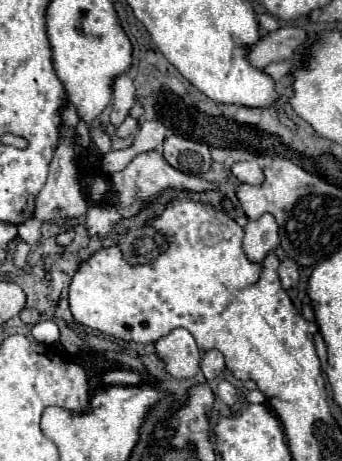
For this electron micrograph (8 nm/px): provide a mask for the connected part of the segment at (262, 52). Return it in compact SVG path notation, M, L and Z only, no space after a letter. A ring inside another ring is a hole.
M283 26L275 32L263 32L261 38L253 46L249 46L247 60L255 68L265 68L271 62L289 60L303 40L305 32L295 26Z

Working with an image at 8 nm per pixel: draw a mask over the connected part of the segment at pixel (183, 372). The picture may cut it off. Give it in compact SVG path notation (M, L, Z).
M175 328L155 342L155 352L173 378L193 378L199 372L199 350L185 328Z

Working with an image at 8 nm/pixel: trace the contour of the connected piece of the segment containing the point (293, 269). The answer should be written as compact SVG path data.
M285 258L279 266L279 278L285 290L289 290L291 286L295 286L299 282L299 266L293 258Z

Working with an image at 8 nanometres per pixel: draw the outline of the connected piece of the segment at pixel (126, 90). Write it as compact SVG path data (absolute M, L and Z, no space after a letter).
M119 74L113 80L113 110L111 110L111 124L119 126L127 114L129 108L135 104L135 88L129 76Z

